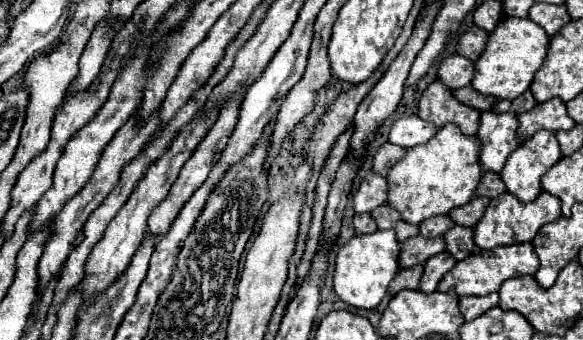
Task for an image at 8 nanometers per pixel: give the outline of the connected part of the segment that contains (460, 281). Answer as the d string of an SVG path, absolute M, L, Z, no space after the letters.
M514 243L514 245L502 245L490 251L476 251L472 255L468 255L466 259L458 261L454 265L454 269L450 269L450 273L446 273L440 281L440 291L444 291L444 281L450 287L454 287L454 291L464 297L464 295L490 295L494 291L500 289L500 285L510 279L510 277L518 277L518 275L534 275L538 269L538 257L534 253L532 243Z

